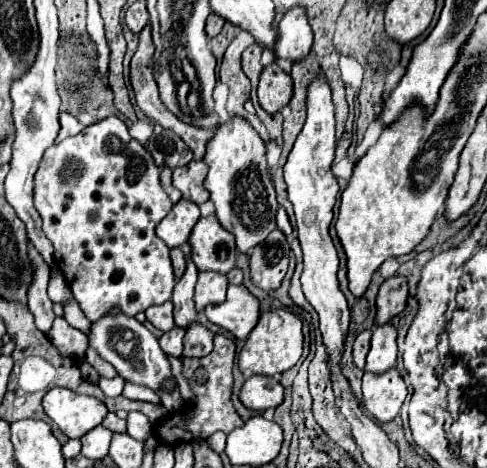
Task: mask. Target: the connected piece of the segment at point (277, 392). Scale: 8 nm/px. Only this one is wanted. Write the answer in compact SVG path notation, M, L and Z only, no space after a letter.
M254 375L246 379L242 391L240 391L240 401L252 409L252 411L266 411L266 409L276 409L284 401L284 387L280 381L264 375Z

